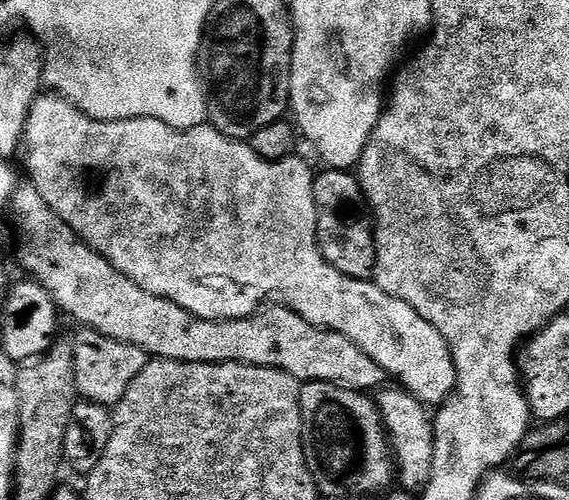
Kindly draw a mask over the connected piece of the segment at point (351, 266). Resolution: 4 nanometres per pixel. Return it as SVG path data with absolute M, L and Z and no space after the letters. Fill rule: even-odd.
M322 170L314 177L314 201L318 223L318 248L340 274L354 280L370 280L376 266L374 217L362 189L362 181L350 170Z

